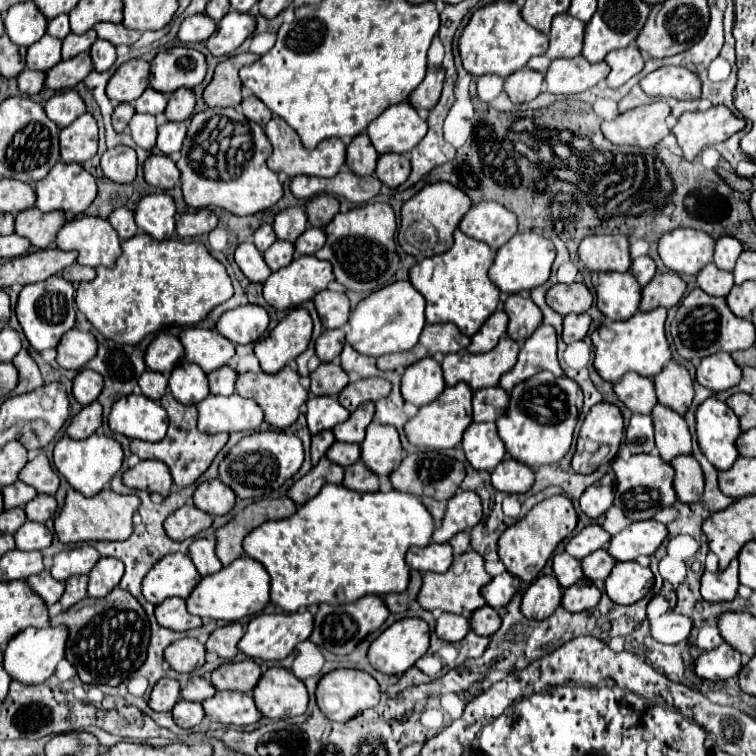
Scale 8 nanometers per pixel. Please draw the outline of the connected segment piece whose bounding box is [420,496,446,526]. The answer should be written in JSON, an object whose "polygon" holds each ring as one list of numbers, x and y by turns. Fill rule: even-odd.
{"polygon":[[422,496,420,500,422,500,424,506,428,508,428,512,434,516,436,526,440,526,440,522,442,522,442,518,444,518,444,512,446,512,446,504,444,504,444,502,438,502,438,500,434,500,434,498,428,498,428,496]]}

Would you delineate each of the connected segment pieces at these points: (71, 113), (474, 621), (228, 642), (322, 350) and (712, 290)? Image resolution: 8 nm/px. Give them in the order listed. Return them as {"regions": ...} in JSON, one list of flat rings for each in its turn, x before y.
{"regions":[[[64,90,46,100,44,110,52,122,56,122,60,128,66,128,86,112,86,106,76,90]],[[492,606,478,608,476,612,472,612,472,618,470,618,472,630,480,636,492,636,500,628,500,624,502,624,502,620]],[[238,622,226,624,212,632,208,640,208,650,214,650,224,660,232,660,238,654,238,642,242,636,244,636,244,628]],[[324,330,322,336,316,340,316,356,322,362,332,362,340,356,344,344,346,340,342,330]],[[712,262,704,266,702,272,698,274,698,288,702,288,710,296,728,296,732,286,734,286,732,272,724,272,716,268,716,264]]]}

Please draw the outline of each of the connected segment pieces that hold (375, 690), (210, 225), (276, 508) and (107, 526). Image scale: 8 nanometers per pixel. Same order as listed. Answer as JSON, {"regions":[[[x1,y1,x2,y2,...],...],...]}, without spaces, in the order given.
{"regions":[[[334,670,318,682,316,702,324,716,346,722,380,702,380,686,364,670]],[[198,210,194,214,182,214,176,222,176,234,180,238,196,238,216,228,218,218,212,210]],[[278,498,278,500,258,500,246,506,240,514,236,514,226,526,216,530,216,556,224,566,234,562,244,554,242,540,248,532,252,532,256,526,260,526,266,520,282,520,296,512,296,504,290,498]],[[104,488,92,498,82,496,76,490,68,490,64,508,54,520,54,530,60,542,76,544,76,542,90,542,90,540,126,540,132,534,132,516,140,506,140,498,136,494,116,494,110,488]]]}

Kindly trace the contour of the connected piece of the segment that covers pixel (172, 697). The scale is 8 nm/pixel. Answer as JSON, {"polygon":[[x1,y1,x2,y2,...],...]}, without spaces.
{"polygon":[[162,678,152,688,150,694,150,708,156,712,168,712,180,700,180,682,174,678]]}

